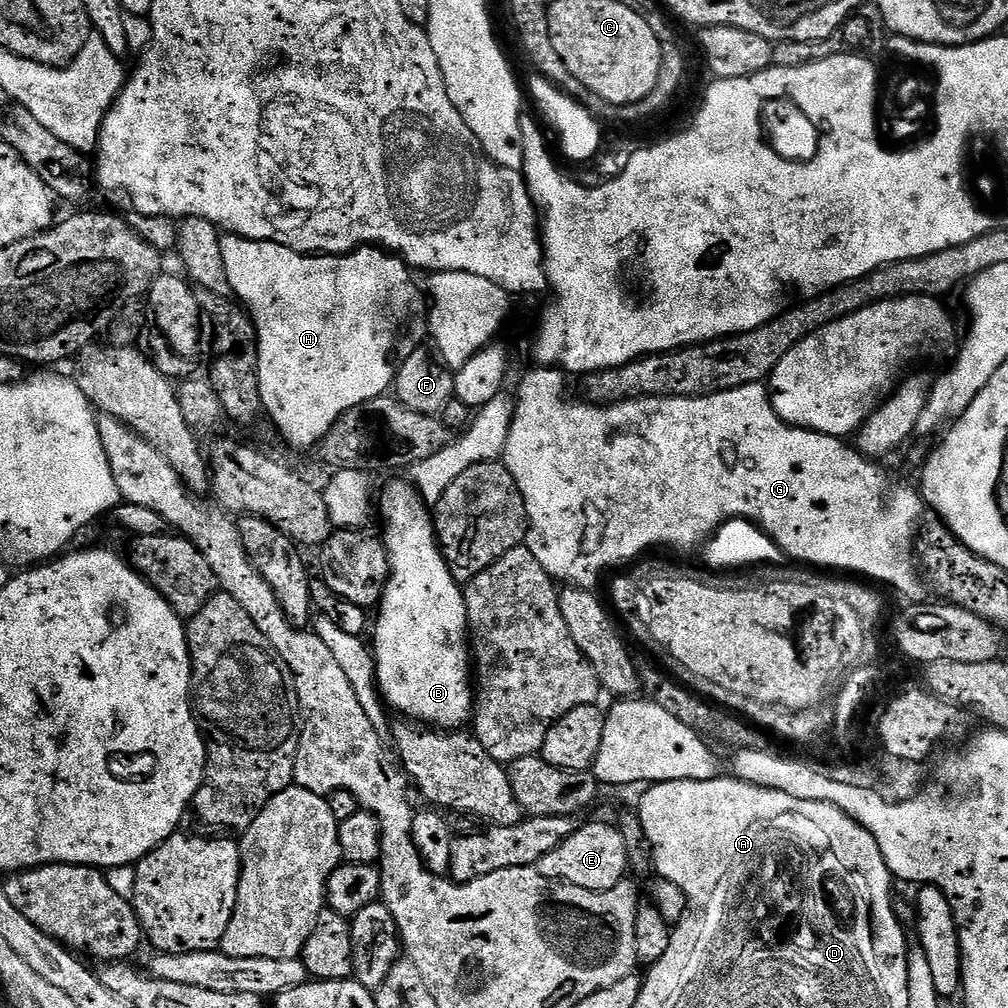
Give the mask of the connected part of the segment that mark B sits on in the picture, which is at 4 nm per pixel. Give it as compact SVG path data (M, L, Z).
M407 479L385 486L380 496L380 512L384 515L382 539L388 547L388 561L392 567L384 596L378 605L380 617L374 620L376 683L380 695L389 709L397 708L402 715L413 716L416 719L413 721L440 730L463 729L464 723L467 720L469 723L474 716L474 684L470 679L470 633L464 588L448 568L448 560L436 539L436 525L429 505Z

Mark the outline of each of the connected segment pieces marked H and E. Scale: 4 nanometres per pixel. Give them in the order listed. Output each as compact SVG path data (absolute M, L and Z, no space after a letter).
M225 235L222 239L222 262L226 262L226 278L232 287L231 295L246 309L256 325L256 338L260 353L258 354L258 382L260 383L260 407L272 419L272 424L284 435L288 444L296 448L315 449L320 439L326 435L338 422L346 410L366 402L370 398L385 395L395 385L398 375L398 359L396 348L411 350L419 348L425 343L426 333L429 331L429 305L426 303L425 293L416 285L413 269L409 268L399 255L393 254L379 246L365 246L349 252L346 256L322 256L319 254L305 254L295 252L274 242L265 240L248 240L244 236Z
M583 824L577 827L566 842L562 842L546 858L535 864L535 868L547 880L563 880L566 884L582 886L582 890L591 892L605 892L614 890L618 882L622 882L629 875L628 847L622 838L619 827L612 824Z

